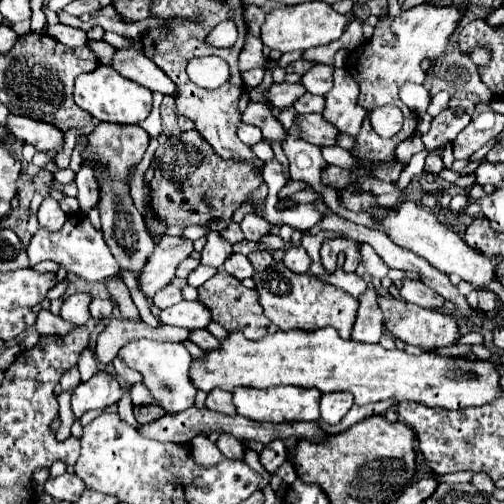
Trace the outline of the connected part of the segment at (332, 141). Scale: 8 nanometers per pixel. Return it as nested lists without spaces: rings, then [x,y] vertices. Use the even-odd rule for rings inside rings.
[[[300,115],[300,131],[302,131],[302,139],[308,143],[314,143],[318,147],[334,147],[338,145],[338,133],[336,127],[332,123],[326,123],[326,119],[322,119],[322,115]]]

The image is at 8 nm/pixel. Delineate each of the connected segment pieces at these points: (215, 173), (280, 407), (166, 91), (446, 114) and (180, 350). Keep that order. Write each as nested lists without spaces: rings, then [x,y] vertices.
[[[184,131],[178,137],[168,137],[168,143],[162,143],[156,153],[156,171],[152,177],[152,207],[160,219],[166,219],[168,225],[208,225],[212,231],[224,231],[236,213],[236,209],[260,187],[262,175],[250,167],[248,163],[224,161],[222,157],[214,155],[210,143],[196,131]]]
[[[236,387],[234,389],[234,405],[238,415],[268,421],[268,423],[284,423],[284,421],[318,421],[320,419],[320,391],[304,389],[304,387],[270,387],[270,389],[250,389]]]
[[[120,49],[116,51],[112,59],[112,67],[126,75],[128,79],[134,79],[136,83],[148,87],[152,93],[162,93],[168,97],[178,97],[174,81],[158,67],[152,59],[148,59],[142,51],[136,49]]]
[[[452,99],[450,107],[442,111],[438,117],[434,117],[430,131],[422,135],[426,149],[434,151],[442,145],[454,143],[458,131],[462,131],[470,123],[472,111],[474,111],[474,103],[470,99]]]
[[[136,339],[136,341],[130,341],[126,347],[122,347],[118,357],[130,369],[142,373],[144,377],[142,383],[150,389],[150,395],[166,413],[178,413],[194,405],[196,389],[190,383],[190,375],[188,375],[192,355],[182,343],[160,343],[152,339]]]

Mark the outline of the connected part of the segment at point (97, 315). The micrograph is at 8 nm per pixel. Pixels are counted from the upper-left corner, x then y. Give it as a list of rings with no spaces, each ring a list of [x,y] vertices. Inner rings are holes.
[[[94,299],[92,303],[90,303],[90,315],[94,317],[94,319],[104,319],[104,317],[110,317],[112,315],[112,309],[114,309],[114,305],[112,305],[112,301],[110,299]]]

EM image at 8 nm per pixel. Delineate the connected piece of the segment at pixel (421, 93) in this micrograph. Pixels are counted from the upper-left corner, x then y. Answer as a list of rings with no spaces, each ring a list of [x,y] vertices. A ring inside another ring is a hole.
[[[406,83],[402,89],[400,89],[400,99],[410,107],[414,109],[418,115],[426,113],[428,105],[430,105],[430,93],[424,85],[416,85],[416,83]]]

